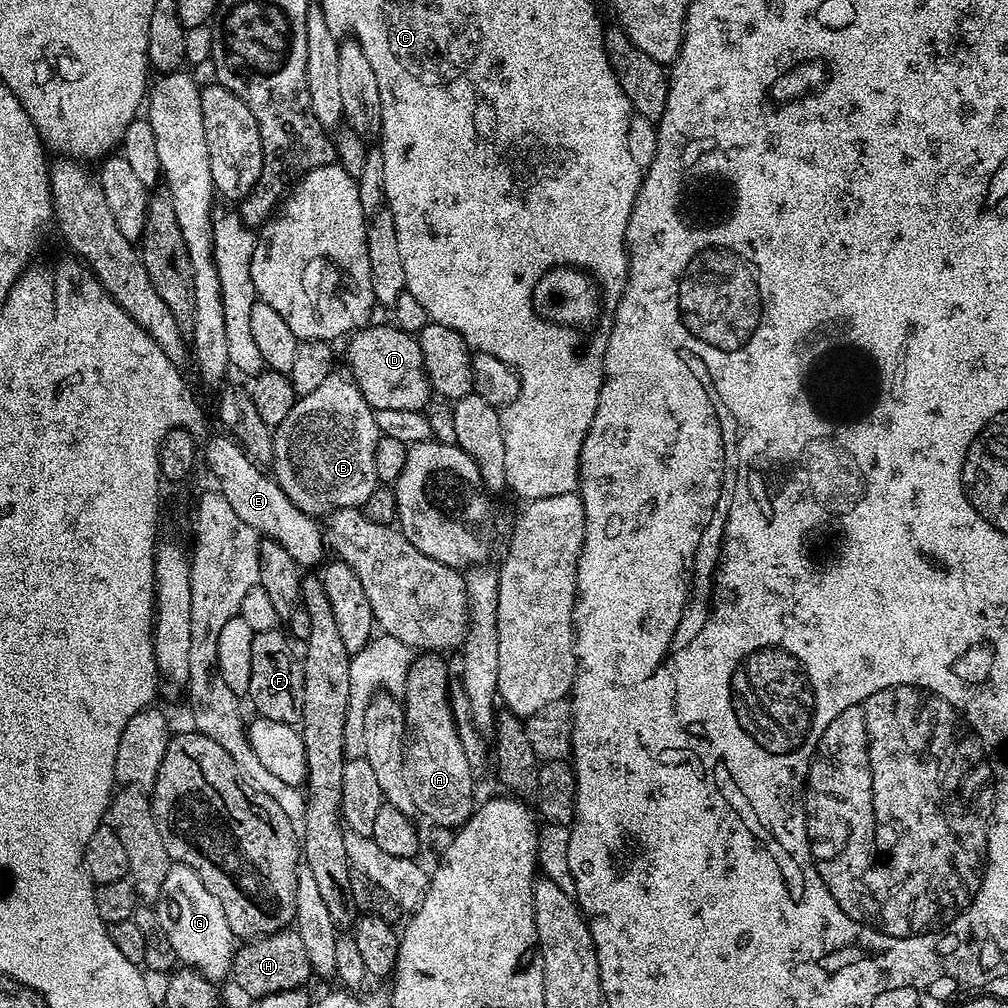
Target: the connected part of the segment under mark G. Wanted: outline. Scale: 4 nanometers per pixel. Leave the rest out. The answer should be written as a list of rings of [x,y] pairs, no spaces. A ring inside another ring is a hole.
[[[173,863],[169,867],[164,892],[176,907],[172,912],[172,925],[168,924],[166,931],[177,961],[200,972],[207,980],[227,981],[238,941],[230,930],[230,922],[226,922],[226,910],[222,910],[222,902],[218,902],[218,898],[214,898],[214,894],[206,890],[202,878],[198,878],[198,874],[194,874],[194,870],[190,870],[190,866],[185,864]]]

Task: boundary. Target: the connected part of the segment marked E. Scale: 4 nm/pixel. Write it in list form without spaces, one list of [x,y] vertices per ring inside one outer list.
[[[256,463],[252,472],[232,472],[232,492],[223,493],[226,502],[230,502],[234,514],[242,522],[260,533],[261,537],[274,540],[285,547],[302,568],[308,568],[317,563],[318,566],[325,559],[326,538],[321,525],[320,528],[318,526],[319,521],[304,511],[298,510],[294,502],[286,498],[282,486],[278,486],[276,477],[265,471],[261,465]]]

